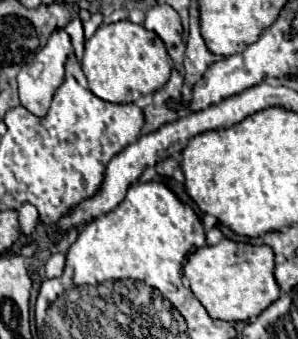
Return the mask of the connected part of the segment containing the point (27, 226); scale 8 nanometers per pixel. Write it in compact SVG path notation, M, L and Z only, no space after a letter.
M25 203L21 209L19 209L19 225L21 225L21 233L25 237L33 235L35 229L37 229L37 221L39 221L39 213L33 205Z

